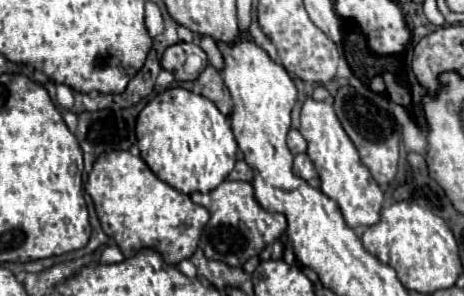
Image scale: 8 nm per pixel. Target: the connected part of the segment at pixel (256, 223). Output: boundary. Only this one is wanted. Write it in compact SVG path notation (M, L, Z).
M225 180L215 190L191 194L191 200L209 210L209 226L201 234L199 248L207 258L225 262L229 266L243 266L251 256L257 256L267 244L275 242L287 230L287 218L283 214L271 214L259 206L249 182Z

